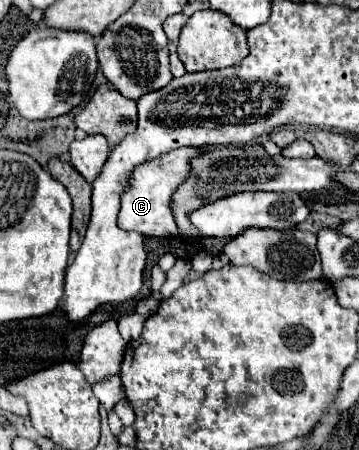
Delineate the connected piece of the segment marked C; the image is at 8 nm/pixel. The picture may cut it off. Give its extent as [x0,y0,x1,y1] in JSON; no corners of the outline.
[117,148,201,238]

